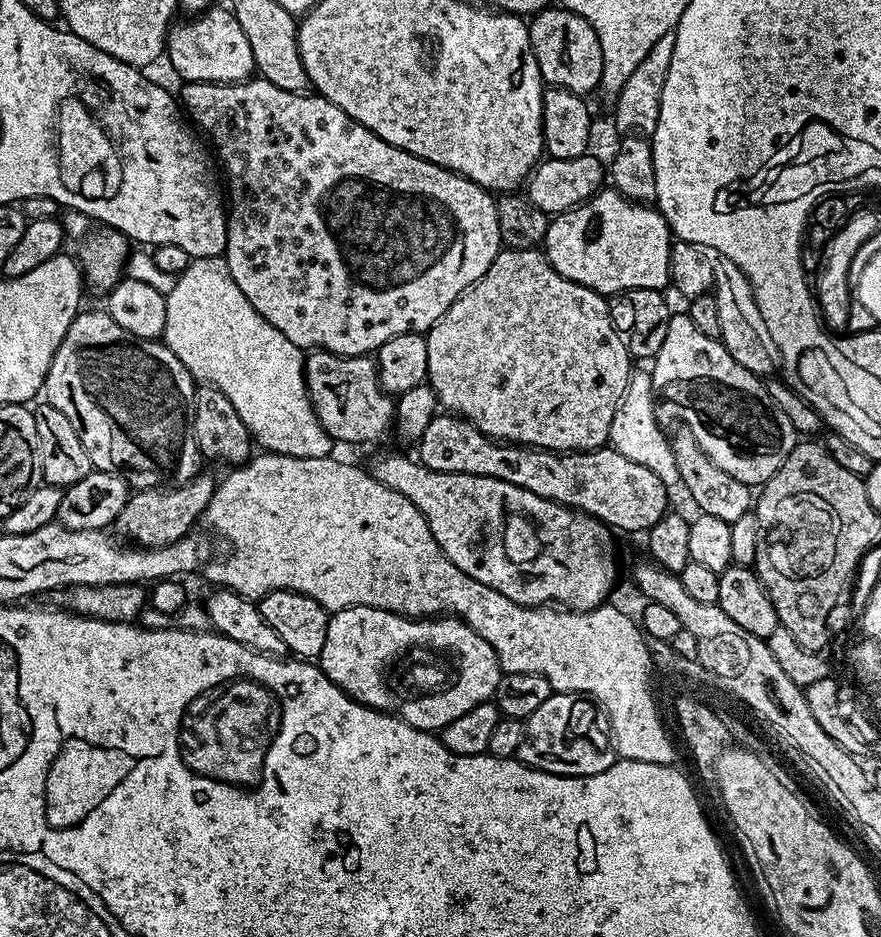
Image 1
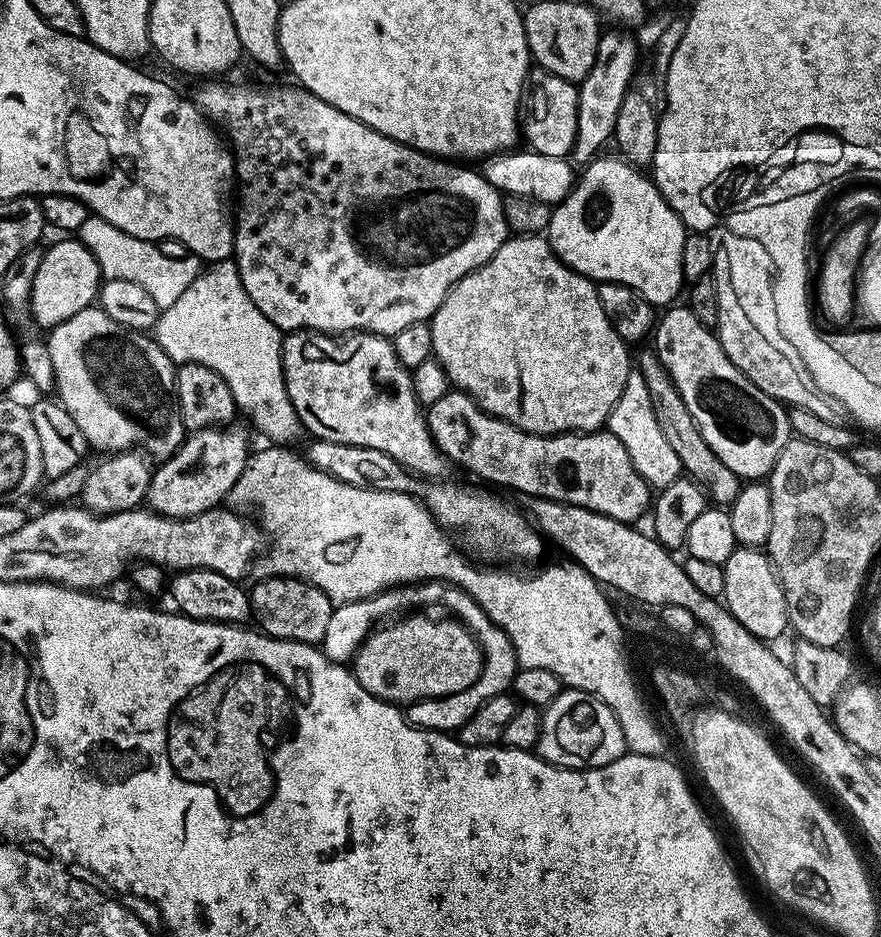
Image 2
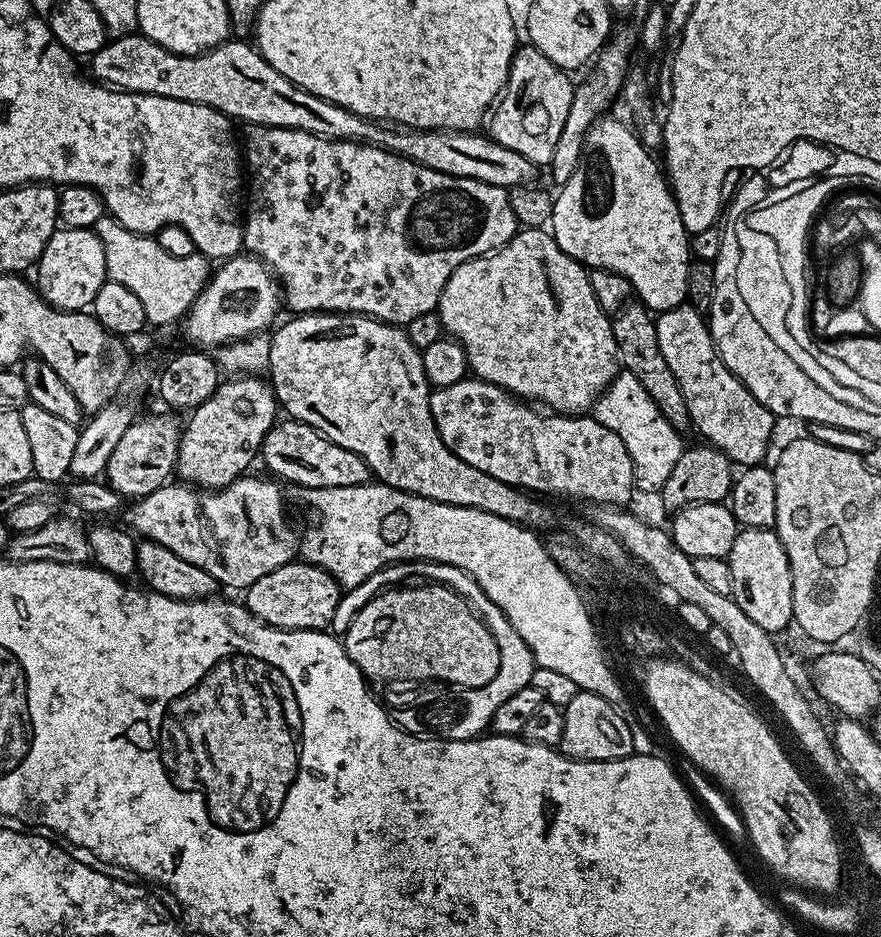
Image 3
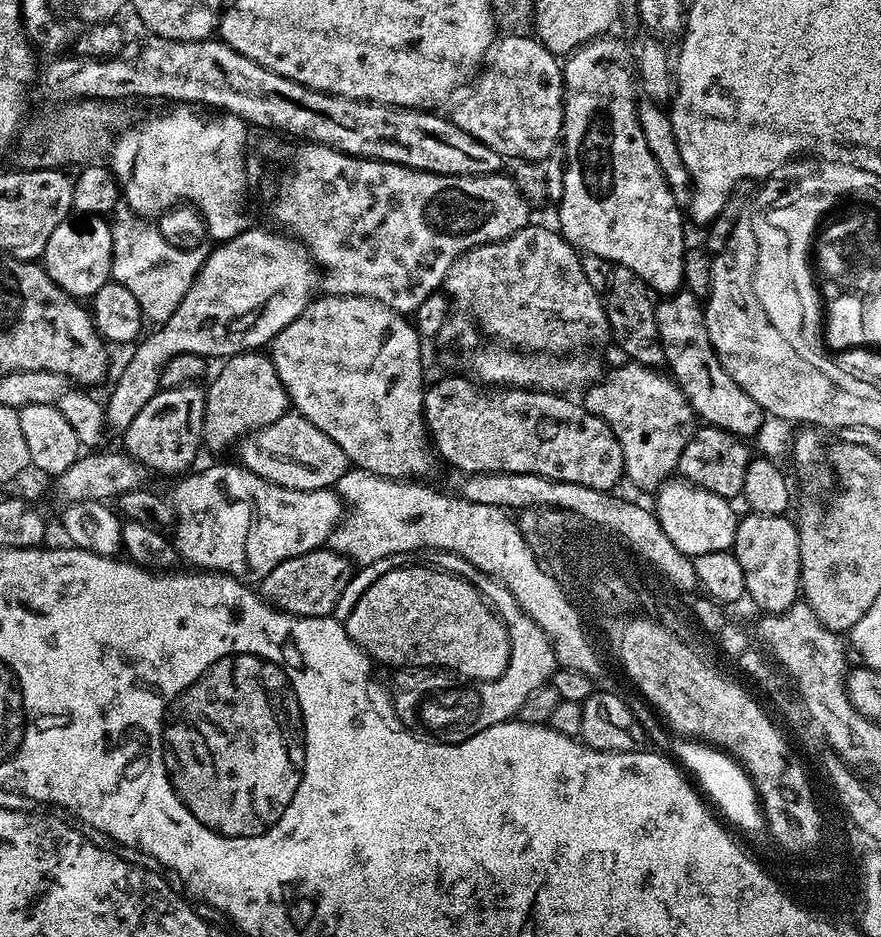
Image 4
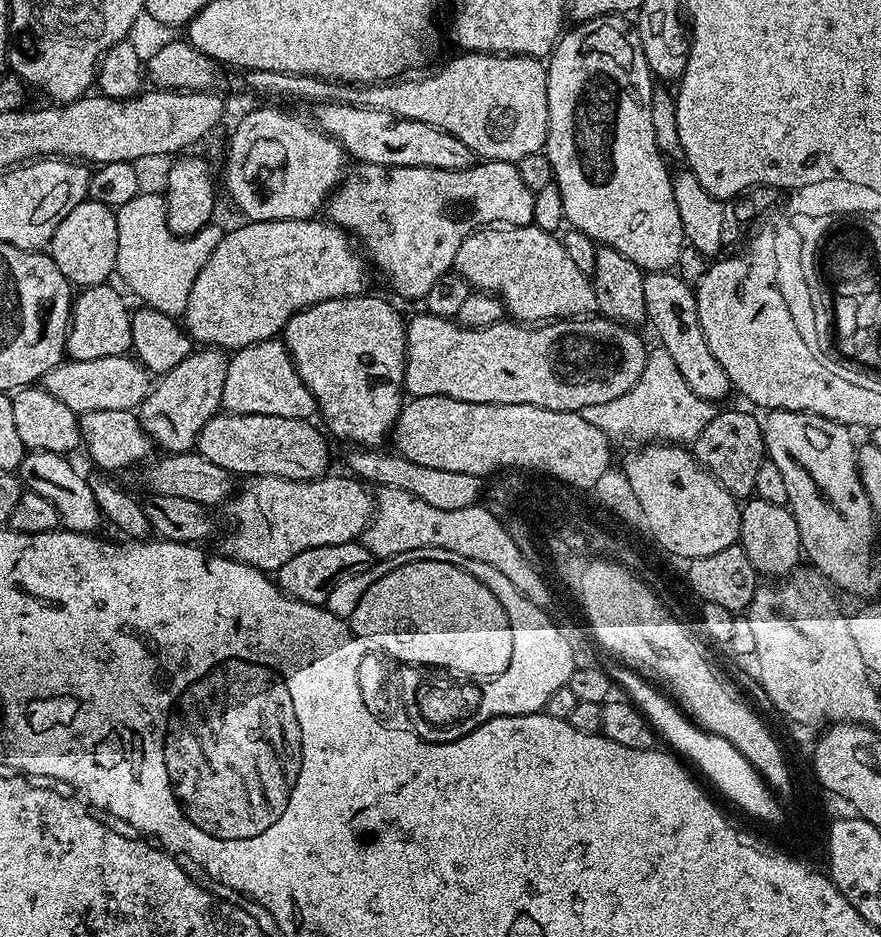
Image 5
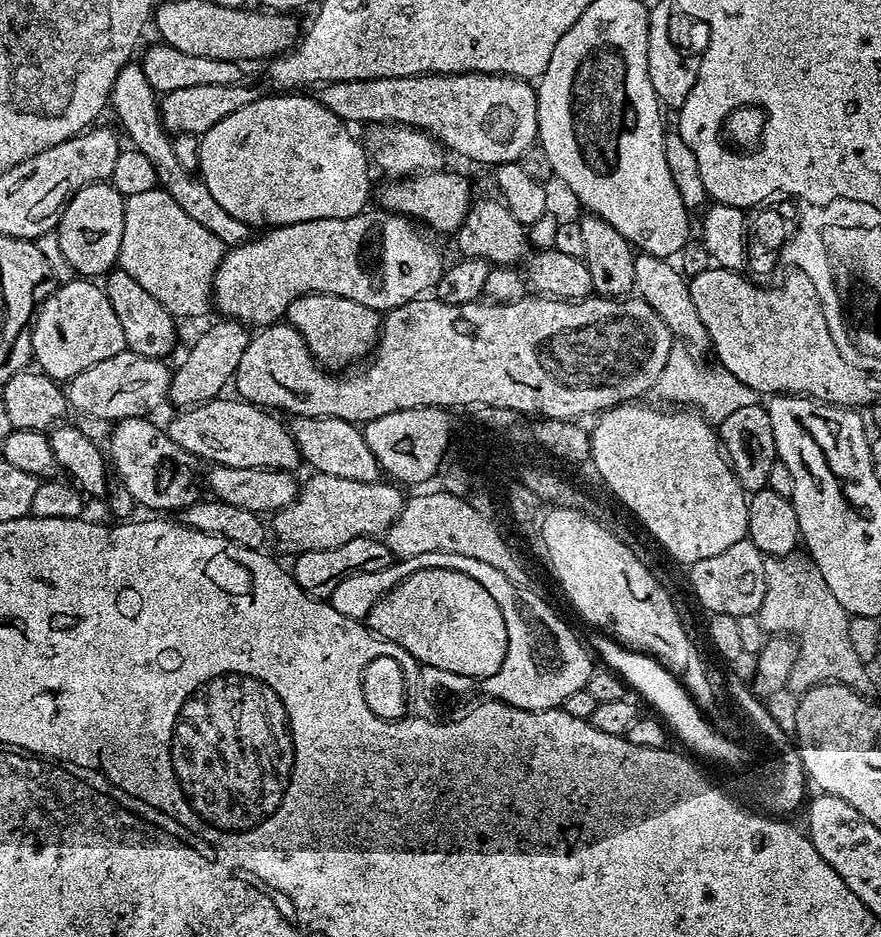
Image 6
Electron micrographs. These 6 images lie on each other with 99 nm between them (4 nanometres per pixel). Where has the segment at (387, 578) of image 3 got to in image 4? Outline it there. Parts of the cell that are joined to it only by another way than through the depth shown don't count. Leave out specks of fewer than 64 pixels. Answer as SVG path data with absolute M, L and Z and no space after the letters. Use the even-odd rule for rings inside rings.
M426 548L423 552L394 554L373 564L363 565L359 570L353 571L350 586L346 586L346 590L342 590L342 598L338 598L338 606L334 613L336 619L344 622L354 609L355 603L368 587L373 586L374 582L378 581L378 578L395 568L411 564L449 572L462 581L468 582L478 594L483 596L492 613L501 620L508 630L508 668L496 679L496 688L488 688L488 692L484 692L484 712L480 712L480 720L476 720L476 724L460 724L460 728L448 728L448 732L444 732L444 736L448 736L448 744L457 744L490 726L504 724L513 719L519 713L522 702L526 702L526 698L530 698L530 694L534 694L534 690L545 687L551 681L552 674L558 667L556 651L552 649L552 641L549 640L545 632L518 606L516 599L510 594L510 590L506 590L495 578L486 575L482 570L478 570L470 562L466 562L466 558L453 552L440 552L436 548Z

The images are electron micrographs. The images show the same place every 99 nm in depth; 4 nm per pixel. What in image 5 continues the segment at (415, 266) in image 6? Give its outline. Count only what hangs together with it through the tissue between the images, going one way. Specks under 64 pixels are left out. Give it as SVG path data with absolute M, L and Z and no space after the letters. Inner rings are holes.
M253 220L244 222L233 232L225 231L222 242L214 246L214 254L210 254L206 266L198 270L194 286L190 286L190 298L186 302L182 324L193 341L200 346L221 350L245 348L279 337L288 319L318 302L365 295L367 288L364 287L368 284L370 273L365 257L356 253L357 245L349 233L321 220Z

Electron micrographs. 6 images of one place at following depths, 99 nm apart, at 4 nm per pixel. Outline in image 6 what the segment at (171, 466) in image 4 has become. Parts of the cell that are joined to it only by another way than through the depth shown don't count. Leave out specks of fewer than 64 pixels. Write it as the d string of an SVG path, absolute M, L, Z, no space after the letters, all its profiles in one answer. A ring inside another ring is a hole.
M227 318L217 319L217 324L212 324L196 341L192 344L192 349L184 356L184 361L172 372L172 381L168 387L169 401L173 401L177 405L177 409L183 410L193 404L205 404L207 400L215 400L221 395L220 392L224 387L229 387L230 381L235 377L238 370L238 361L242 358L242 354L246 350L250 339L250 332L245 325L238 320L230 320Z

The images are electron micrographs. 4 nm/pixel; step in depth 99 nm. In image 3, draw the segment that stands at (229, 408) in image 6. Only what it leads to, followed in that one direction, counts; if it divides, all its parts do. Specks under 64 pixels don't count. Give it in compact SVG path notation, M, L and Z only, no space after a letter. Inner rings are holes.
M291 418L281 419L273 424L266 434L262 449L263 460L265 466L273 472L271 473L273 477L281 476L276 478L281 481L289 480L292 484L300 484L301 489L358 486L367 484L373 479L373 474L366 466L366 462L358 458L354 450L346 450L346 446L338 446L330 442L309 424Z

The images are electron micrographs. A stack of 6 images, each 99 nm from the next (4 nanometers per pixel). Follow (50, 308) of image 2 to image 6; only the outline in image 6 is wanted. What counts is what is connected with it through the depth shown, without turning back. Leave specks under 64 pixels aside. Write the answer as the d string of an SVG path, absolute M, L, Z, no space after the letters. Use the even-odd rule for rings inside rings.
M108 182L87 184L69 196L59 213L60 225L55 225L54 233L66 262L77 277L100 278L117 267L122 246L124 201L125 197Z

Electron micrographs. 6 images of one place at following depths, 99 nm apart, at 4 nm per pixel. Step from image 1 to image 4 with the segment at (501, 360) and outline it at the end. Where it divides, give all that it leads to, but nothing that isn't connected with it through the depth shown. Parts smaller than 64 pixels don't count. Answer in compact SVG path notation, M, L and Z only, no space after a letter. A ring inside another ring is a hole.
M529 226L527 228L523 228L522 230L518 230L516 233L514 233L513 236L507 236L505 240L499 240L498 242L494 242L493 244L483 244L482 246L478 246L477 248L466 250L462 253L461 256L456 257L454 266L450 266L450 270L446 270L446 278L444 279L442 288L443 291L446 293L448 299L452 301L453 305L455 305L455 307L459 309L459 311L471 317L476 327L480 329L481 333L483 333L485 337L493 336L493 338L496 339L493 341L499 342L501 345L504 346L517 349L521 352L526 352L529 354L571 354L587 349L589 346L596 346L592 344L600 344L603 342L604 339L607 341L610 336L608 330L608 319L606 318L606 314L604 313L604 301L602 299L601 293L596 292L594 290L594 286L590 286L590 281L587 280L586 274L582 274L582 266L580 265L580 256L578 255L577 249L573 248L572 245L569 244L568 241L560 235L559 231L553 229L551 232L551 230L548 228L535 228L535 226Z

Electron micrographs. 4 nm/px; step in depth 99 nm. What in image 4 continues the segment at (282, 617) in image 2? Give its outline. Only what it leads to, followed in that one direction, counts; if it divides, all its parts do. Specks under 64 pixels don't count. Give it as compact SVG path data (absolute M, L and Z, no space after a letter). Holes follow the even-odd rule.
M327 546L315 548L312 552L298 554L298 558L286 558L274 566L274 570L260 581L258 592L272 607L291 616L331 616L338 606L338 598L342 598L342 590L350 586L353 571L353 561L347 556L333 552Z

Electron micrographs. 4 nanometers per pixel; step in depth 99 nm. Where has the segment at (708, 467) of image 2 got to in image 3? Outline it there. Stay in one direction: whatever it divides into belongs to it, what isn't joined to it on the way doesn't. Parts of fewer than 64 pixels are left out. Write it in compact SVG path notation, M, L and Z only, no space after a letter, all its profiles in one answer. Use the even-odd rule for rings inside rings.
M639 302L625 304L621 312L611 317L614 338L616 339L616 354L622 365L623 371L634 374L638 382L642 382L646 394L654 398L654 402L664 417L678 429L689 427L686 398L682 398L682 386L678 386L678 378L666 366L666 358L662 358L662 346L658 346L658 334L653 313Z

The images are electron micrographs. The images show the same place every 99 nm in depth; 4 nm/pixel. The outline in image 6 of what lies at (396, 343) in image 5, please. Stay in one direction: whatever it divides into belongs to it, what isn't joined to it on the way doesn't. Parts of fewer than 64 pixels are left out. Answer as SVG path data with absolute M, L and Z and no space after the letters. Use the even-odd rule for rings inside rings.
M313 292L311 296L290 302L286 320L300 331L310 354L320 365L329 370L343 370L363 361L375 349L380 339L382 316L370 306L362 306L362 302Z

